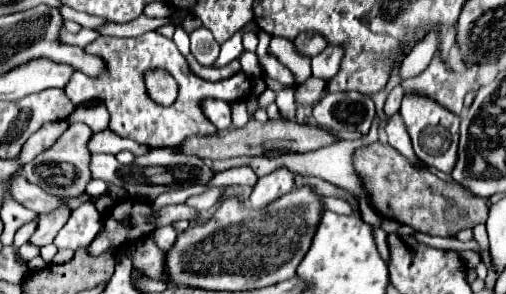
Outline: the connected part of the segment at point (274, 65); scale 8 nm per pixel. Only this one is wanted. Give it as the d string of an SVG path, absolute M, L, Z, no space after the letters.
M259 30L259 46L257 46L257 56L259 56L259 62L265 70L265 74L281 84L295 84L295 78L291 74L291 70L287 70L287 66L283 66L283 62L279 62L275 56L269 54L267 46L269 46L269 40L271 36L263 30Z

